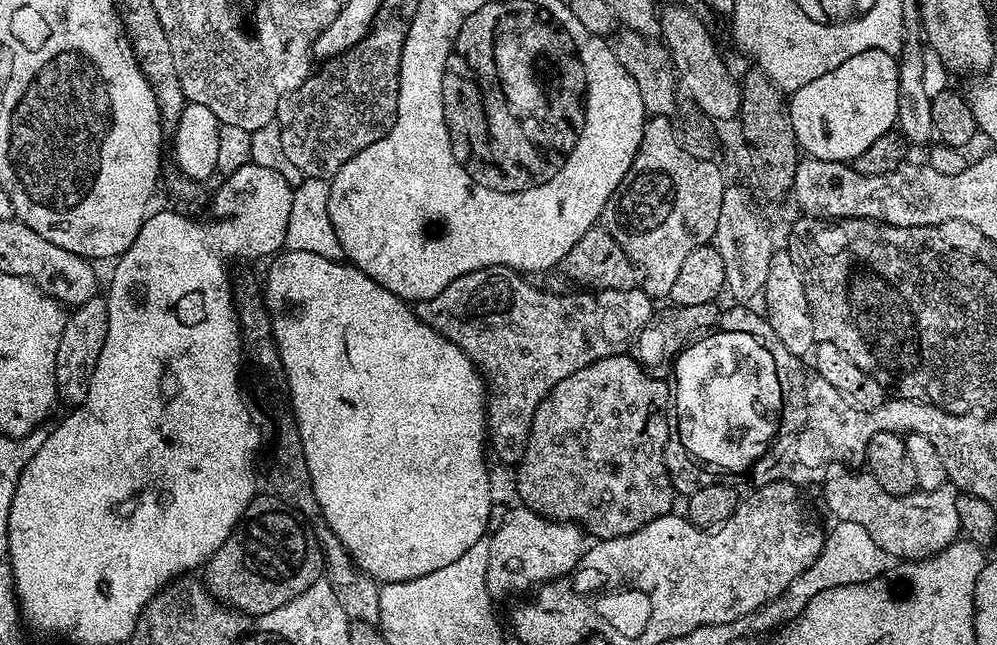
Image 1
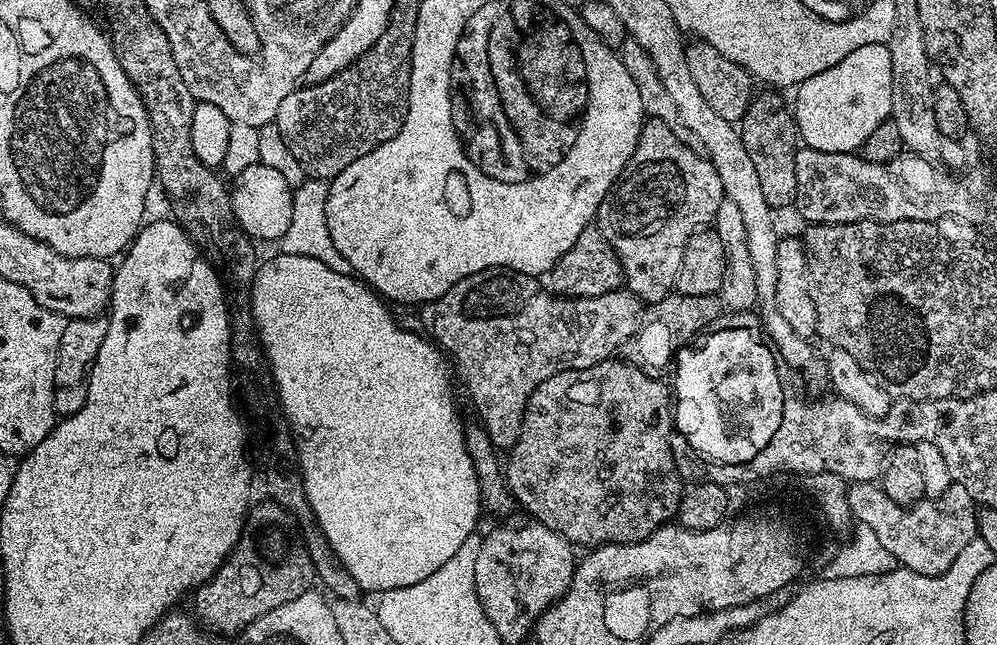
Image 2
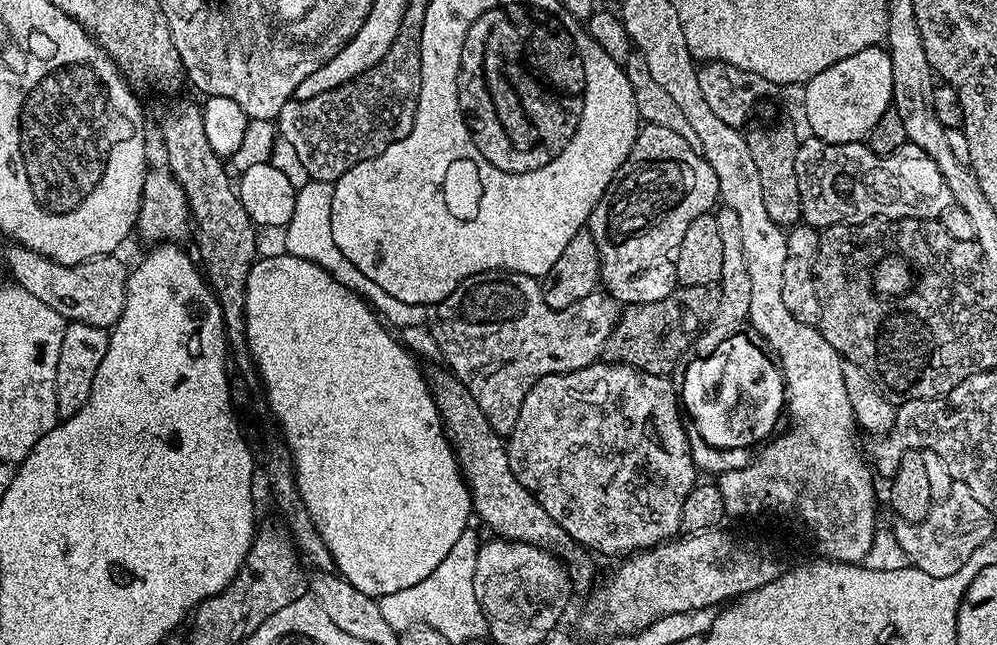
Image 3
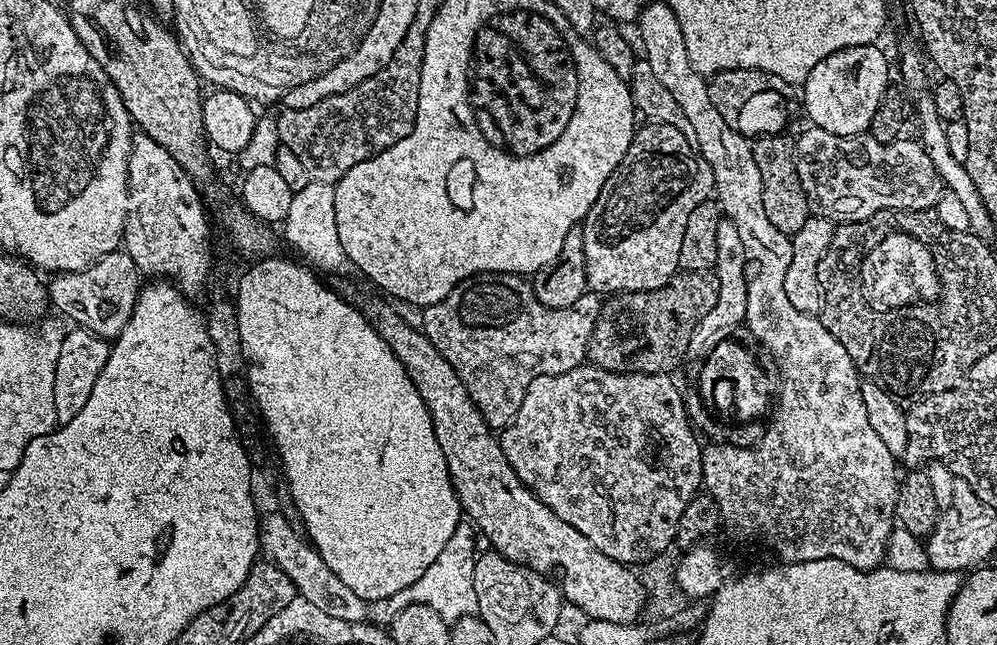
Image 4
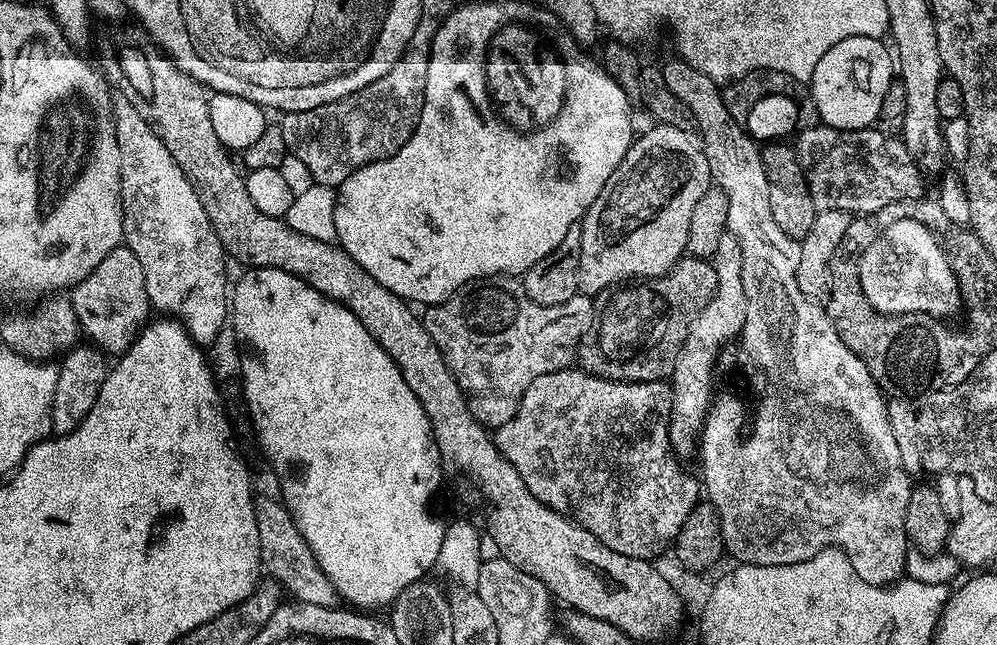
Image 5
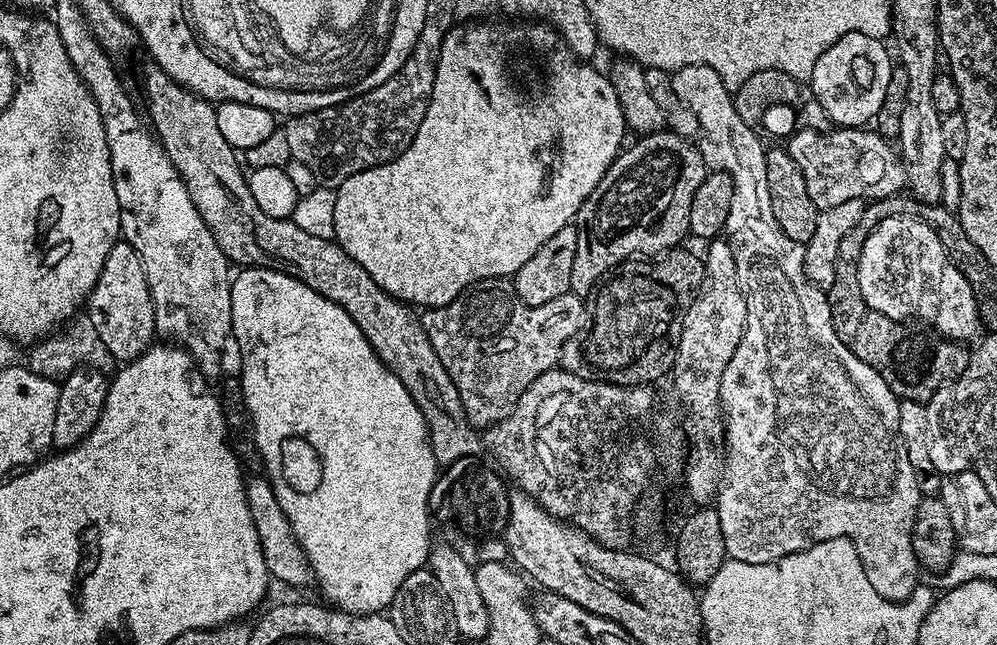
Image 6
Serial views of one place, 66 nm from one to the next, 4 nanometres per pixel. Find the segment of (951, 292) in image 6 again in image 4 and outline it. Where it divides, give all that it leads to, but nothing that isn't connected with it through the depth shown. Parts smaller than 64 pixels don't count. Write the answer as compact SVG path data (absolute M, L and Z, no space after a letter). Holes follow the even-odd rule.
M898 230L884 237L864 257L861 284L868 303L881 310L932 302L940 295L940 276L937 274L931 248L923 240Z

